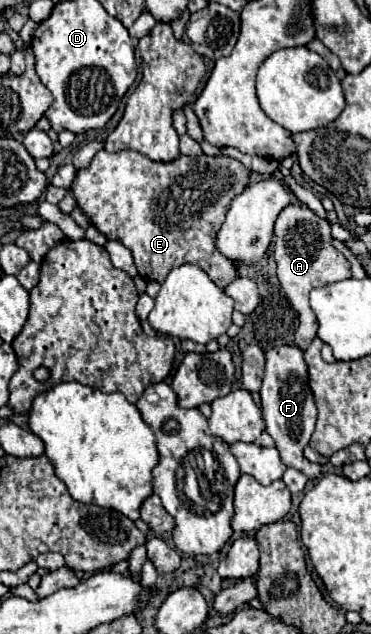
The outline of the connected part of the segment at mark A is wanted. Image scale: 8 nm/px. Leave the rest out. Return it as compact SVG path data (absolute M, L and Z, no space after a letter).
M300 204L286 206L274 226L274 260L278 266L278 280L284 288L288 300L300 314L300 328L294 334L294 344L300 350L306 350L316 336L318 324L314 322L314 312L308 304L308 294L316 286L324 286L326 282L338 282L350 278L350 262L348 258L330 244L330 224L318 218L310 208Z

